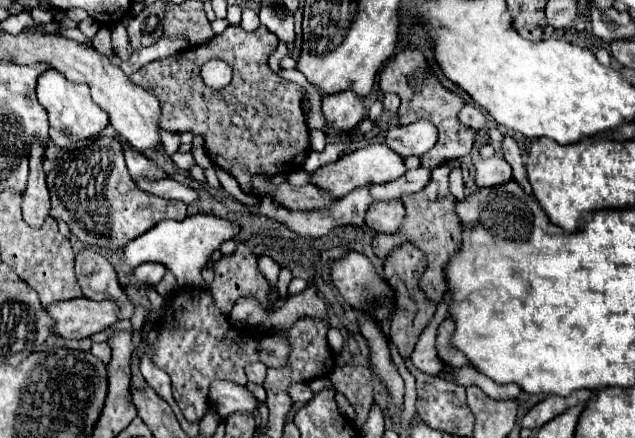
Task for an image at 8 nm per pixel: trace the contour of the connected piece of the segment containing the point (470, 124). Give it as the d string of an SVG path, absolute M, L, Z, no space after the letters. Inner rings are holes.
M464 106L462 112L458 114L458 120L460 120L462 124L466 124L466 128L472 128L472 130L480 130L480 128L484 128L484 124L486 124L484 114L482 114L480 108L476 108L476 106Z

